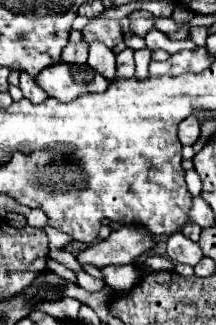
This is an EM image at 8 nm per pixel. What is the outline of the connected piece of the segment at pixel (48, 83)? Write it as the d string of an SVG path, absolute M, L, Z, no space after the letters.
M57 62L49 68L43 68L37 76L35 82L47 92L47 96L57 98L61 102L75 100L79 94L93 92L89 90L89 84L85 80L77 80L75 76L75 66Z

